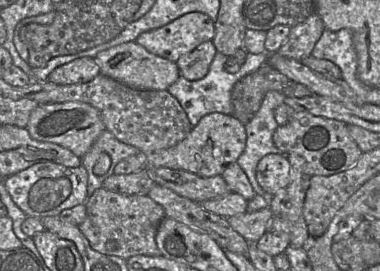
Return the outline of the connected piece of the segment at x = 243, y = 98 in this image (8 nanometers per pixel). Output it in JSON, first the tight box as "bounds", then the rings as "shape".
{"bounds":[231,63,313,125],"shape":[[[265,63],[238,80],[231,91],[232,115],[246,125],[258,112],[267,92],[277,91],[286,97],[302,98],[313,93]]]}

